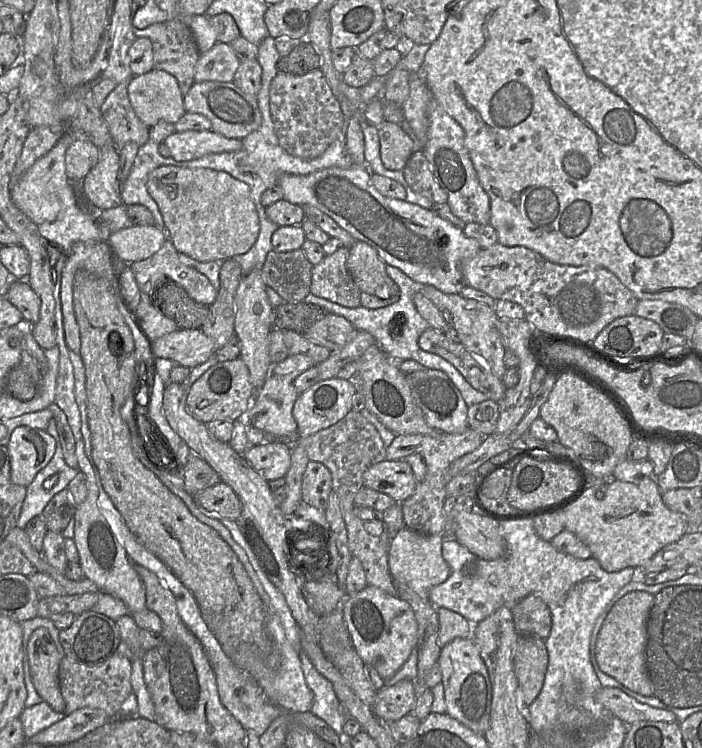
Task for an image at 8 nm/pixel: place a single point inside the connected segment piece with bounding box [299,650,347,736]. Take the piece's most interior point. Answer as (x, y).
(327, 706)

